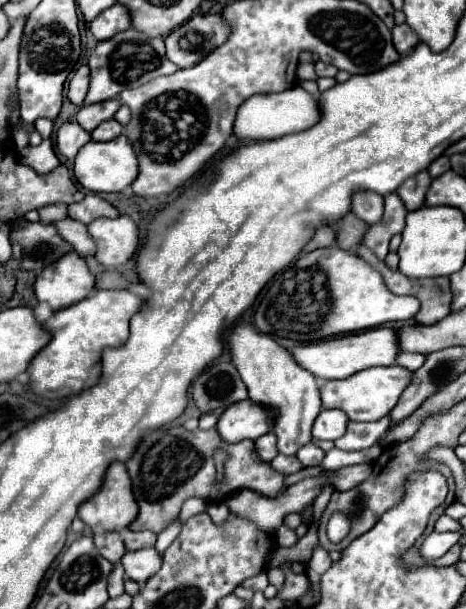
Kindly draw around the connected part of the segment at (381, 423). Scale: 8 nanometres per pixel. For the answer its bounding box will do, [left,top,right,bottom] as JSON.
[334,415,390,451]

